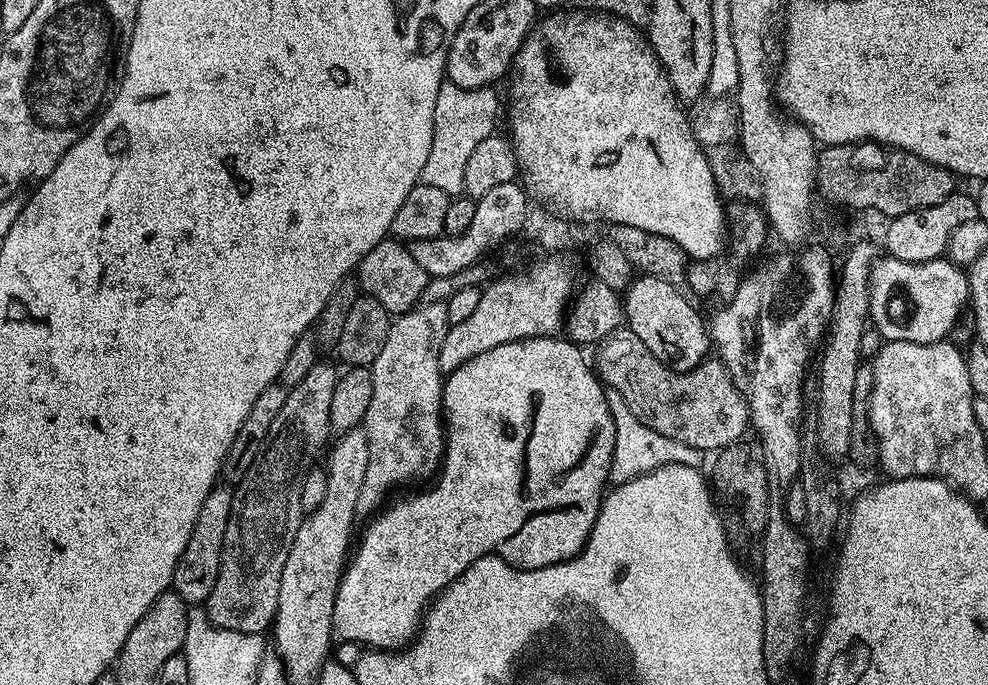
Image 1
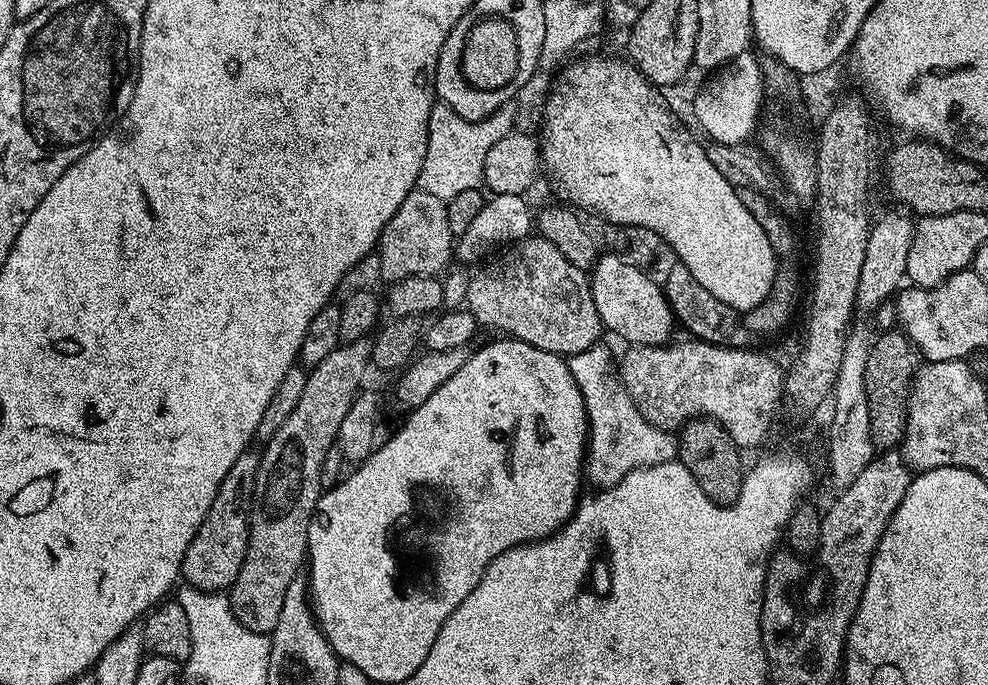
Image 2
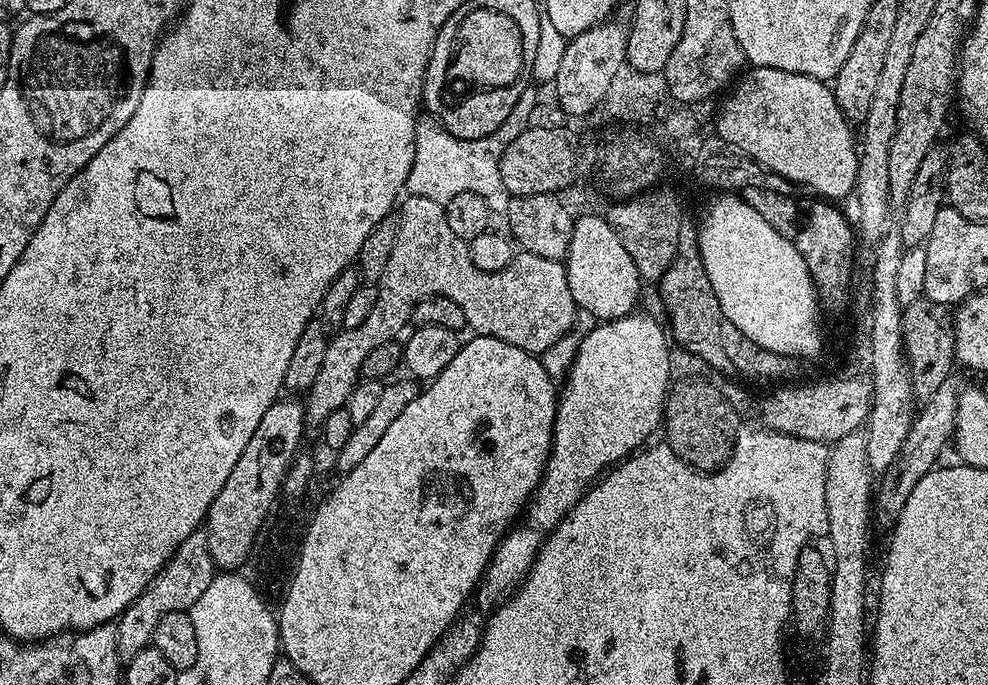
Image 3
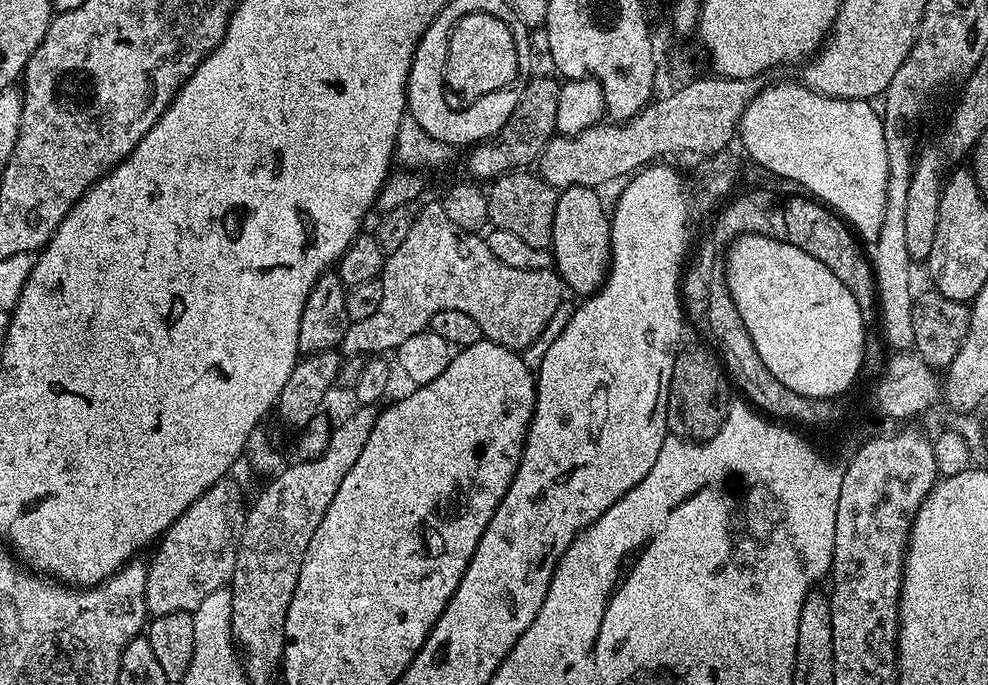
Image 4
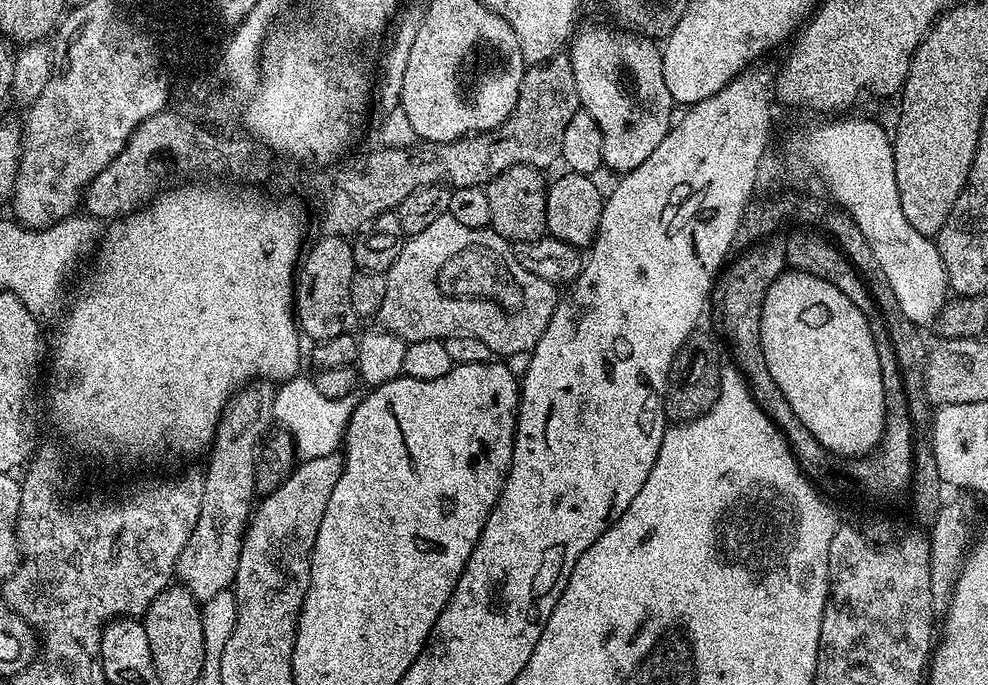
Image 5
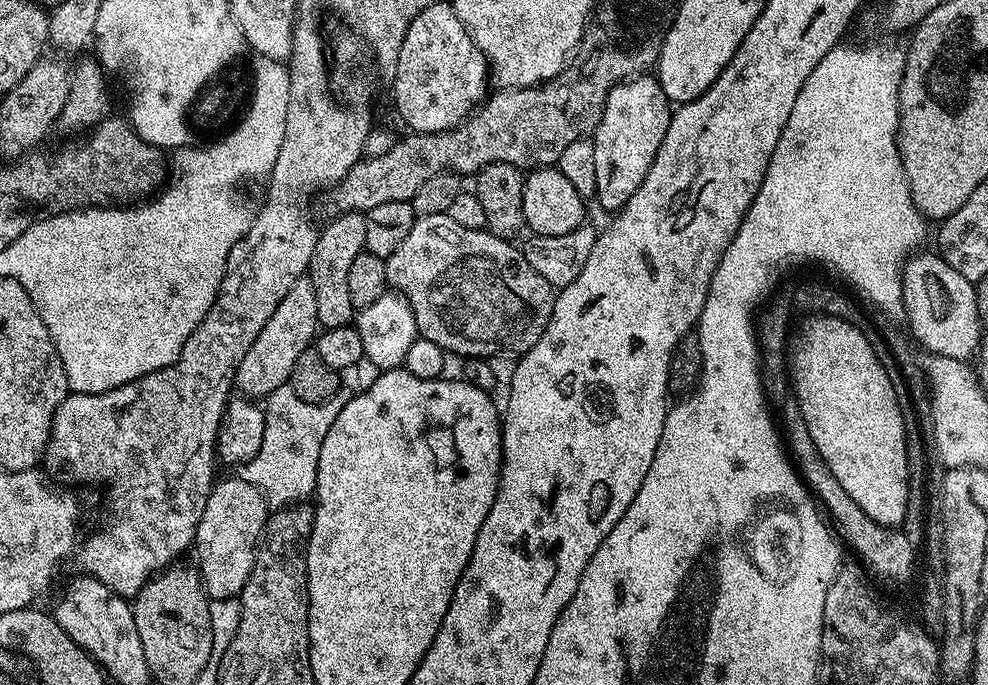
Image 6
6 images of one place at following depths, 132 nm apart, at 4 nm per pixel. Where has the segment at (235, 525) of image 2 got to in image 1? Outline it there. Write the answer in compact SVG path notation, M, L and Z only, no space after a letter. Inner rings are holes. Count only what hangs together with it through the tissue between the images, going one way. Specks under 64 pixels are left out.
M217 486L210 494L206 494L206 502L202 502L202 510L198 510L198 522L194 522L194 534L190 534L190 542L186 542L186 550L182 550L178 566L174 566L171 591L178 593L189 606L203 605L210 590L214 590L214 582L218 582L218 570L222 566L222 550L226 538L226 522L230 522L232 493L231 487Z

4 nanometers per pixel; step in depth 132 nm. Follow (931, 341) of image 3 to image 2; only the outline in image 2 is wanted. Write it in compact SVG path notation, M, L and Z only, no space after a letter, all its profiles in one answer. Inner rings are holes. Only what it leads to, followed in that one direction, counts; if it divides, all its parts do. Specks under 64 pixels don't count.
M884 330L873 339L870 358L866 358L866 398L870 406L870 438L877 453L901 447L908 421L908 392L921 367L922 357L907 336L899 330Z

